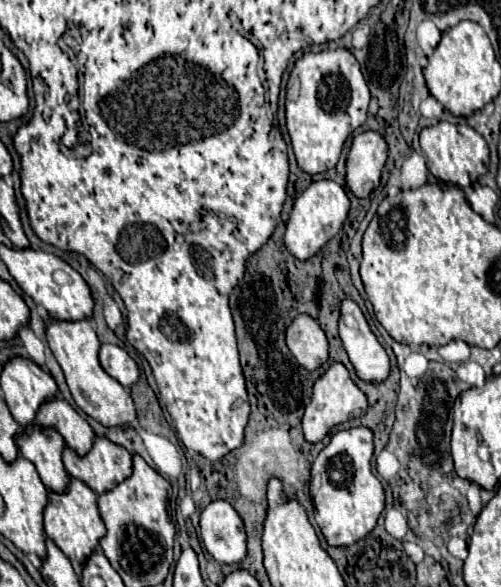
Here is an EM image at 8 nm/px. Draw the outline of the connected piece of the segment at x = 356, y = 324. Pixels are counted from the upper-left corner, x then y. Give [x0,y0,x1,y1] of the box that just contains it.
[339,300,391,384]

